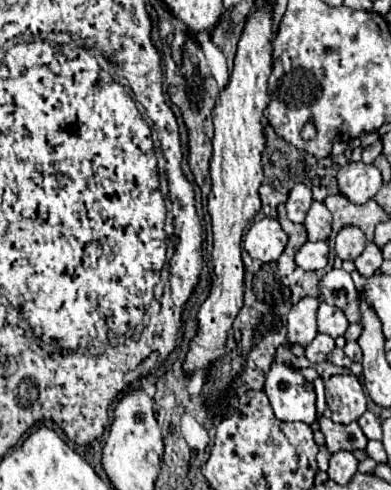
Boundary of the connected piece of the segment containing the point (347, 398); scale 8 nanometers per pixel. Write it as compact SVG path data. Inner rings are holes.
M333 375L327 379L325 397L335 423L349 425L367 411L367 397L355 375Z

